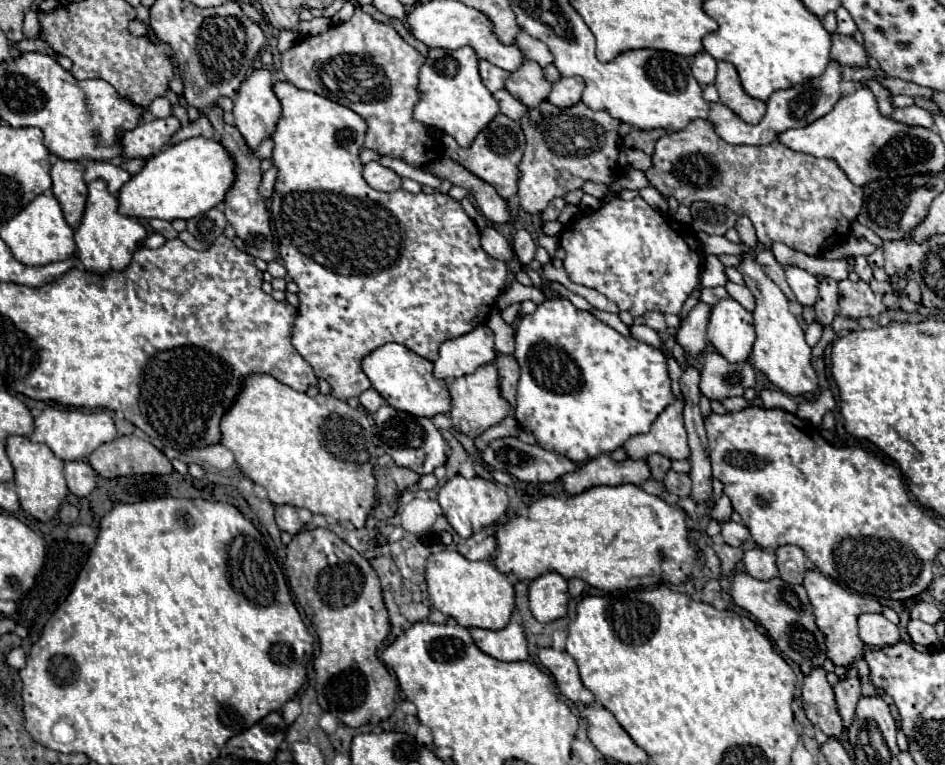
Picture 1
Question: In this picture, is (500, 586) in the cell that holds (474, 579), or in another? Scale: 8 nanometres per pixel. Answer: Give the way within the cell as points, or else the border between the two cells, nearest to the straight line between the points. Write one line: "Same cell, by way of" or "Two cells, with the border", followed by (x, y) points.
Same cell, by way of (493, 586)

